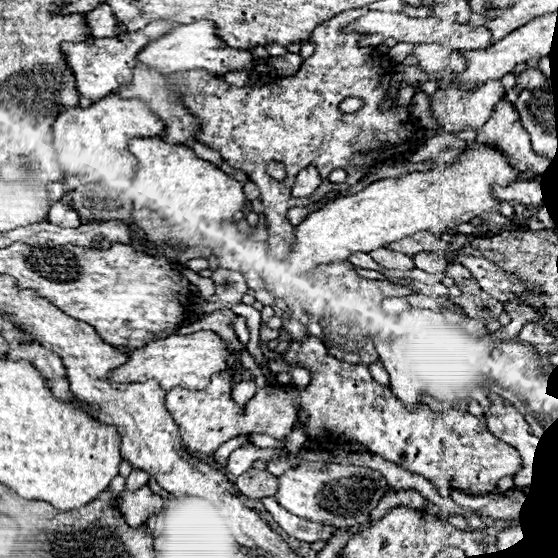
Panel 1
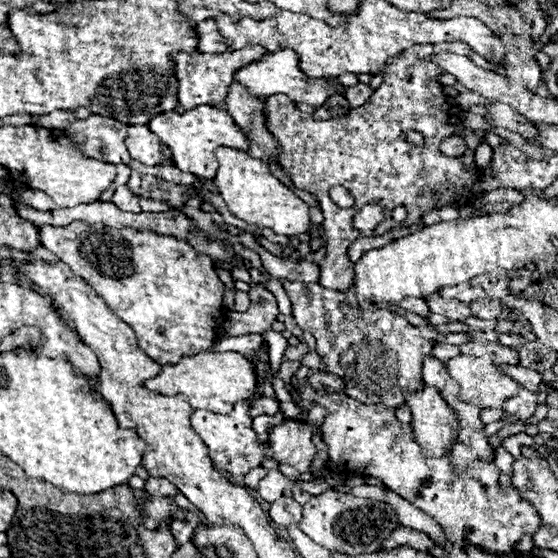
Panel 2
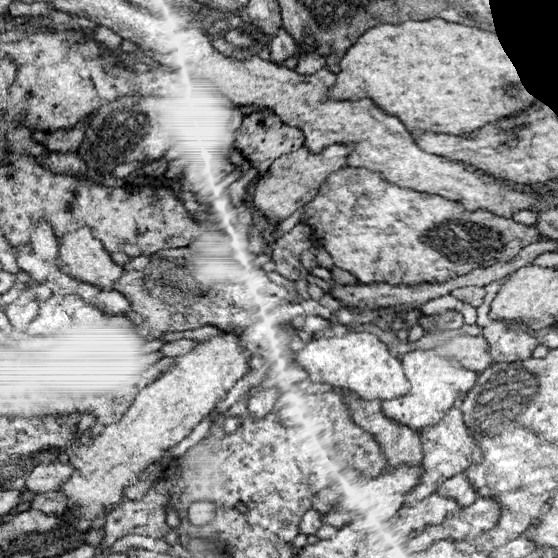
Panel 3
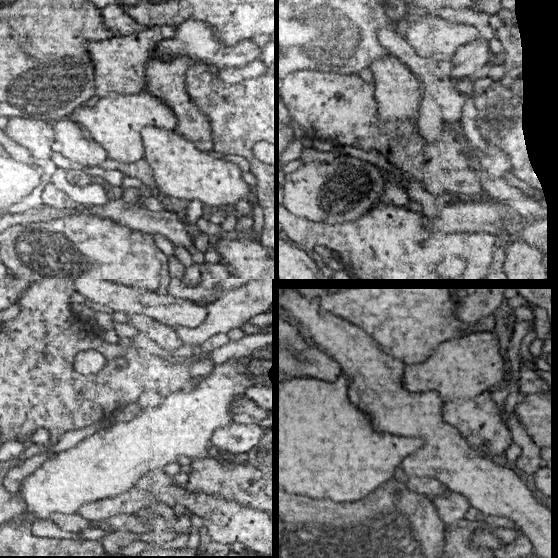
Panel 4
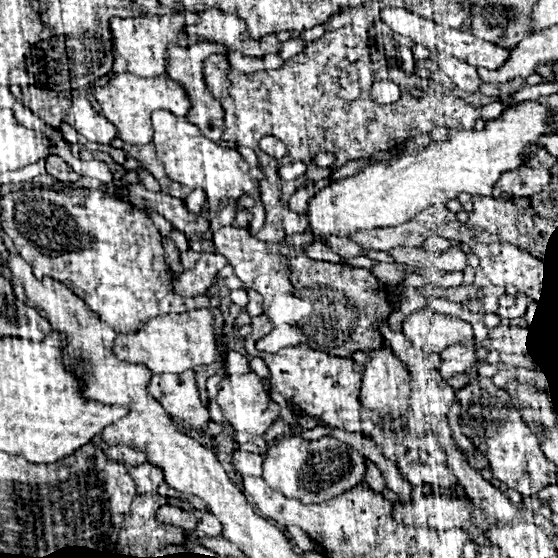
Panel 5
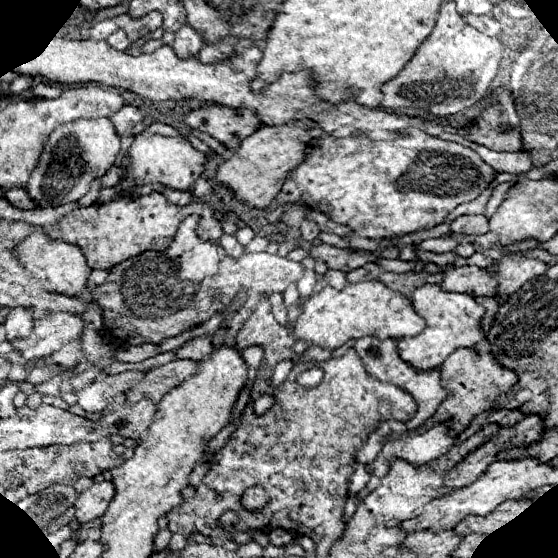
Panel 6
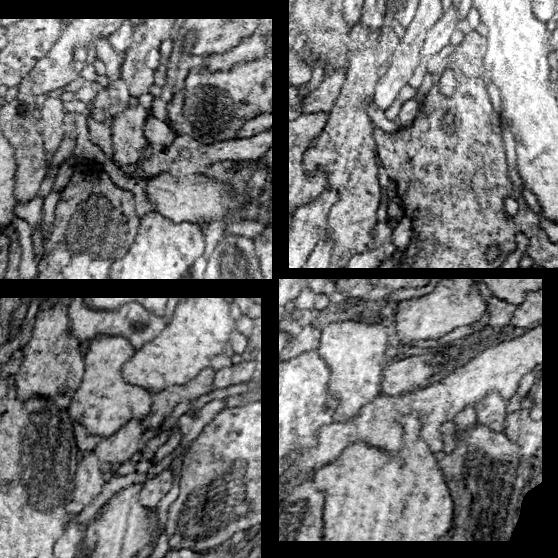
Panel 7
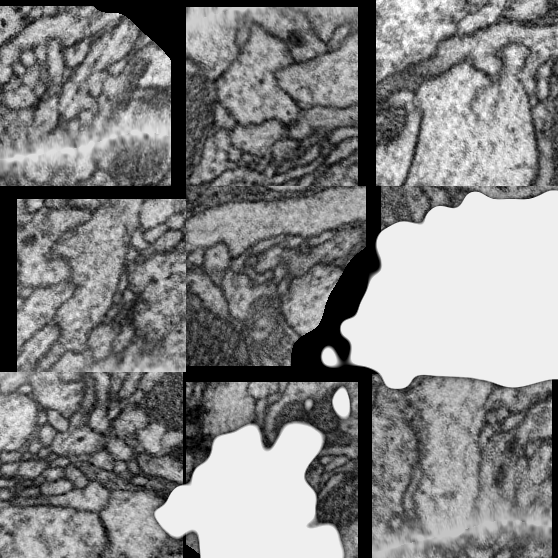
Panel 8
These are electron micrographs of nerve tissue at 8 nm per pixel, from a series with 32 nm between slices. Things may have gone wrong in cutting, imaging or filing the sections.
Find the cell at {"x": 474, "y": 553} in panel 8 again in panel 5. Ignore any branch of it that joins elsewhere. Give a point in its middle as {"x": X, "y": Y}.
{"x": 346, "y": 249}

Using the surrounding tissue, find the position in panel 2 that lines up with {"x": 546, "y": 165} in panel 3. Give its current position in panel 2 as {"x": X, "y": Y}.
{"x": 7, "y": 298}

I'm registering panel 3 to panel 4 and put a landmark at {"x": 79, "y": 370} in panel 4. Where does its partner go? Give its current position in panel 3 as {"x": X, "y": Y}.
{"x": 208, "y": 502}

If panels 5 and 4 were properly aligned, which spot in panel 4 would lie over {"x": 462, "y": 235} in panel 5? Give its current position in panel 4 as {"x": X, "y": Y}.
{"x": 182, "y": 496}

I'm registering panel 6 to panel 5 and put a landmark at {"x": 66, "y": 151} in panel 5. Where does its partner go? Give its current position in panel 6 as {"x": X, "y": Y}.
{"x": 476, "y": 243}

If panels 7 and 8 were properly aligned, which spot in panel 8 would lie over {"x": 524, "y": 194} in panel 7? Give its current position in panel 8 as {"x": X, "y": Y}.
{"x": 412, "y": 519}

